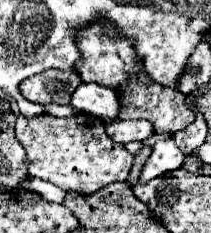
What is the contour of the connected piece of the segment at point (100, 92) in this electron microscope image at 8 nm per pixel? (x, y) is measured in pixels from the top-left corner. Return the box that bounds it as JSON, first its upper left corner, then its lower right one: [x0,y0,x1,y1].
[72,83,120,121]

